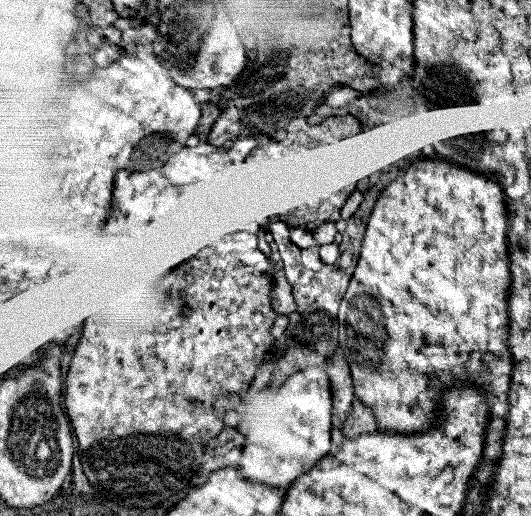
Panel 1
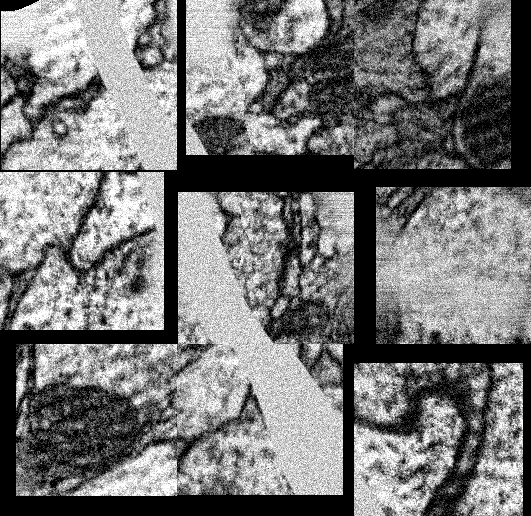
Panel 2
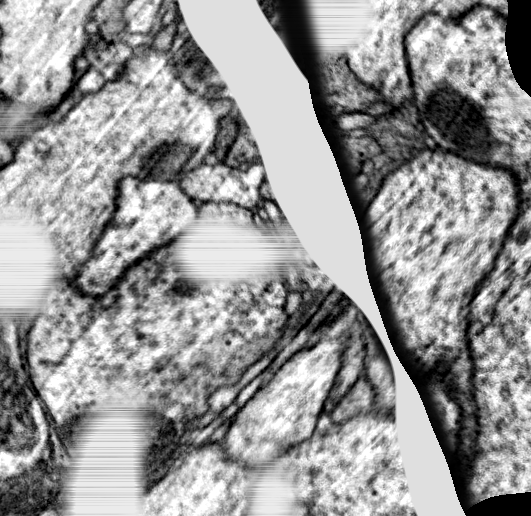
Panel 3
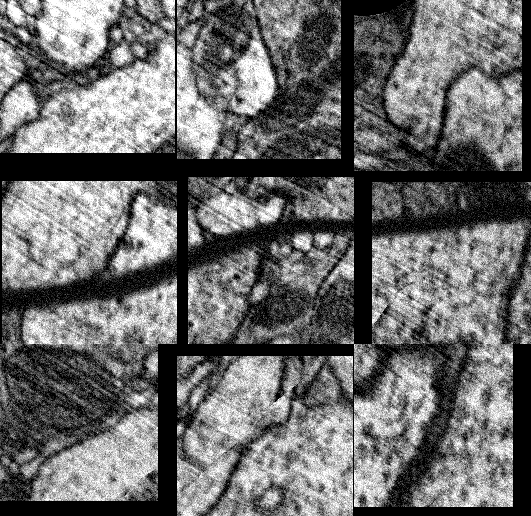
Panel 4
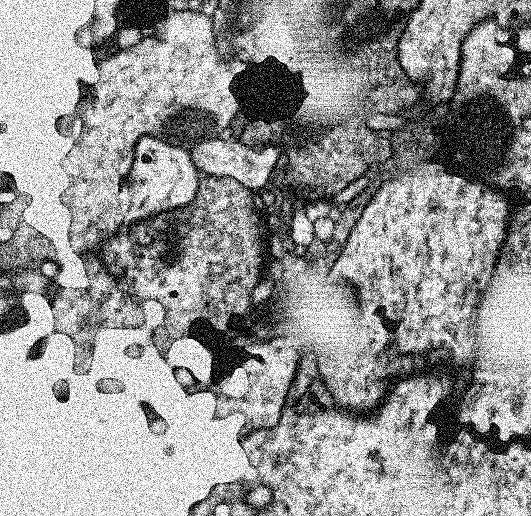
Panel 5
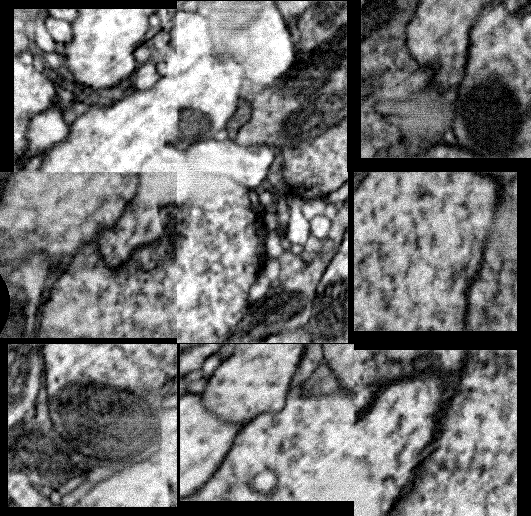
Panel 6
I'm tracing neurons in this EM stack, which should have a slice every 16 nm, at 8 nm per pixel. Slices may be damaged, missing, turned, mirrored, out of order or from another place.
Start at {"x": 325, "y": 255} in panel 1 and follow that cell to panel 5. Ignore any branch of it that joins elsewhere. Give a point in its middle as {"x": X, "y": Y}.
{"x": 324, "y": 228}

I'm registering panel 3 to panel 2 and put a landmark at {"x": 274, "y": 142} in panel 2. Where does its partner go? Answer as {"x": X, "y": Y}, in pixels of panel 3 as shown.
{"x": 231, "y": 192}

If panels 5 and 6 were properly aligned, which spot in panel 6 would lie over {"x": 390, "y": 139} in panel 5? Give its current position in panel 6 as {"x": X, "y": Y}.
{"x": 398, "y": 125}

